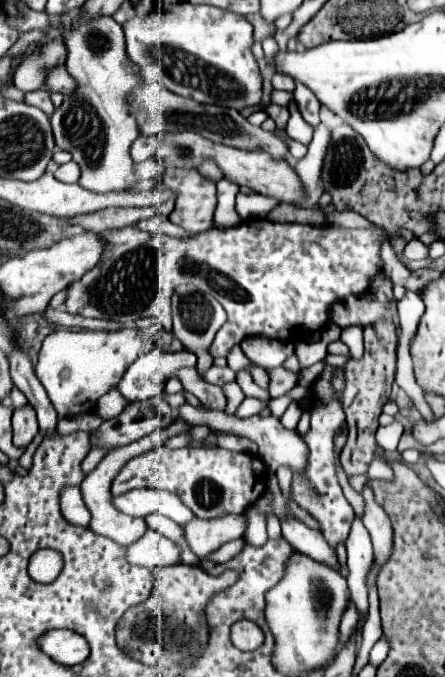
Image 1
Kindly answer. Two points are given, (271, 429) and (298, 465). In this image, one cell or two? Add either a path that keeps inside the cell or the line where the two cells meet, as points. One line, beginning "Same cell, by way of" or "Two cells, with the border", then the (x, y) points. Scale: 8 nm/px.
Same cell, by way of (282, 447)

